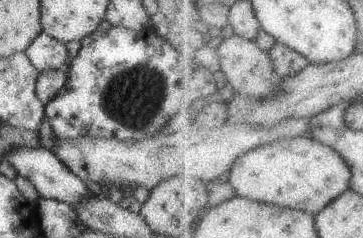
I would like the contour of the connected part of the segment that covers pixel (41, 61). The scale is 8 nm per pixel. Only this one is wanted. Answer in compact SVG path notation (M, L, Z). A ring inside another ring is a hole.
M44 32L37 36L24 54L39 73L65 68L65 62L68 61L66 45Z

